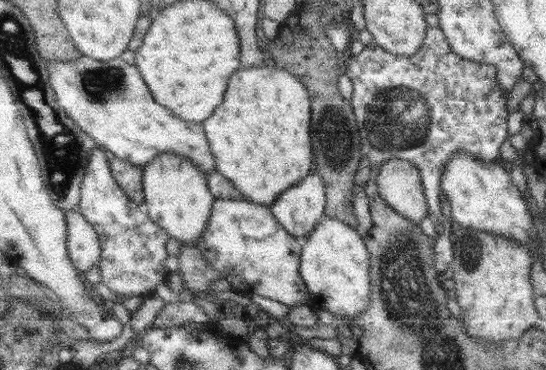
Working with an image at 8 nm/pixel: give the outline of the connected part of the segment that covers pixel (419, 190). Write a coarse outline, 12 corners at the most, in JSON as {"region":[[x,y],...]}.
{"region":[[403,159],[380,166],[379,194],[403,216],[430,213],[420,168]]}

